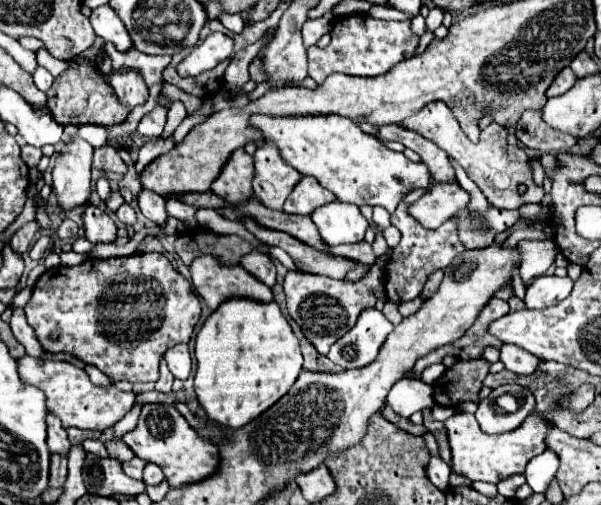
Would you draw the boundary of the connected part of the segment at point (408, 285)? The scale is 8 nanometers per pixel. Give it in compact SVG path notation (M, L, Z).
M430 187L426 189L414 189L410 191L402 203L398 205L396 213L392 215L392 225L400 229L402 239L398 243L398 247L394 249L392 259L388 261L386 269L384 269L384 287L386 287L386 297L388 301L396 303L396 293L400 295L402 301L410 301L414 297L420 295L426 279L430 273L438 271L438 269L446 269L452 263L452 257L460 255L464 251L464 245L458 237L458 221L456 219L448 219L446 223L442 223L438 229L426 229L422 227L422 223L418 223L410 213L408 207L412 205L412 201L416 201L416 197L422 197L424 193L428 193Z

